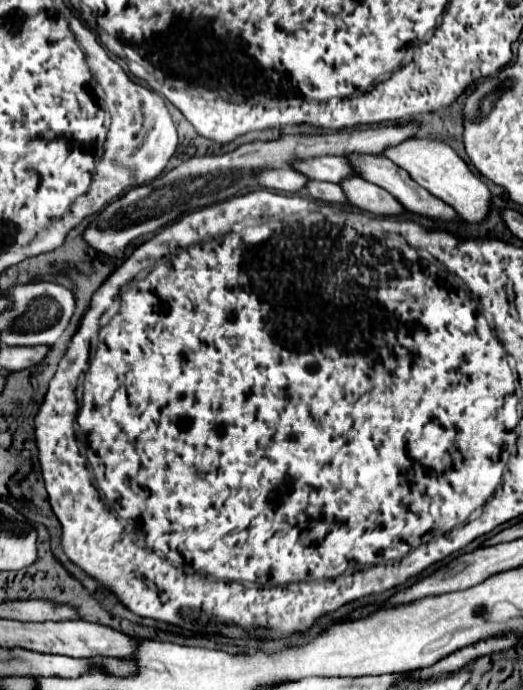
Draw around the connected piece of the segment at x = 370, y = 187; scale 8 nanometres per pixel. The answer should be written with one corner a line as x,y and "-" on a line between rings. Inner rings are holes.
357,174
341,180
341,188
343,188
343,194
351,206
371,212
375,216
381,216
381,214
395,216
395,214
403,212
403,206
387,190
363,180

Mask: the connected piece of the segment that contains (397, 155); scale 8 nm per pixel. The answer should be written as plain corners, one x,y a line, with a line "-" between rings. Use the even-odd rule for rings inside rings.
407,138
401,144
395,144
383,152
391,162
395,162
399,168
407,170
409,176
423,186
433,196
441,198
445,204
449,204
463,220
467,222
483,222
489,214
489,202
491,194
487,186
481,182
481,178
457,156
457,152
439,140
429,138

